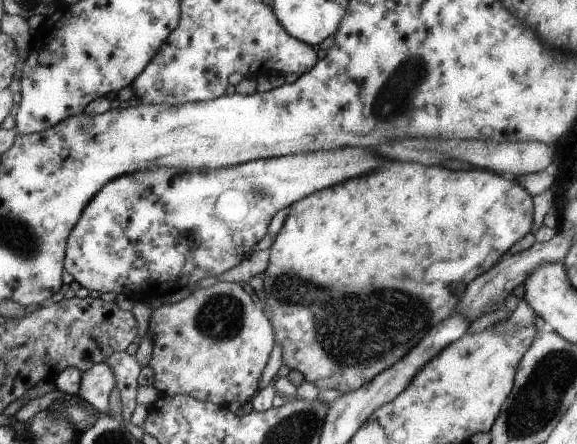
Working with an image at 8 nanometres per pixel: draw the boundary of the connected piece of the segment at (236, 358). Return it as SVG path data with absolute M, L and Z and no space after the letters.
M219 281L206 288L198 287L179 302L163 303L152 312L148 334L154 346L148 365L156 374L154 386L161 395L187 395L225 407L229 407L229 402L244 403L253 398L276 343L268 315L255 308L255 302L245 294L241 283L227 281Z

